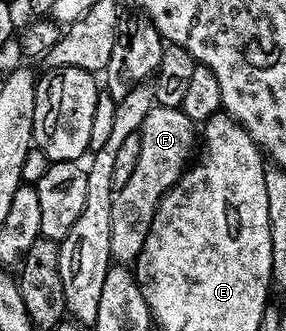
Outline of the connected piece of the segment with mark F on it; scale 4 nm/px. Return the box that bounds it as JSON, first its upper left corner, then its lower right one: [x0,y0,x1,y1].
[111,105,199,265]

